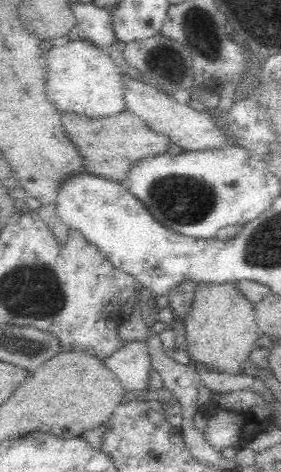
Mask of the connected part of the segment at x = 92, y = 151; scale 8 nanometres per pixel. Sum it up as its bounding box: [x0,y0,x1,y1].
[62,109,171,183]

